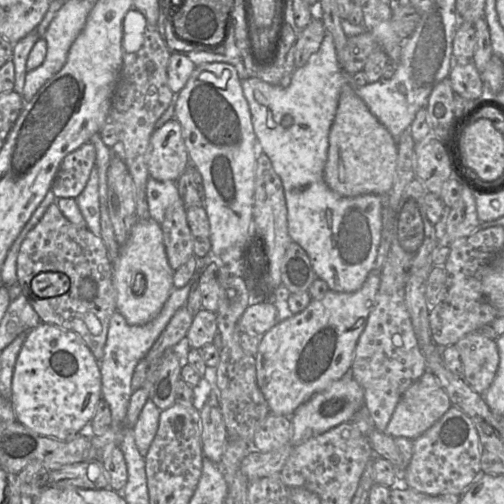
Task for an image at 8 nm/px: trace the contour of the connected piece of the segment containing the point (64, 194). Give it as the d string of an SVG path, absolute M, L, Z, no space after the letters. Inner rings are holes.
M91 142L67 154L51 186L55 197L57 199L78 197L84 190L94 165L96 165L96 149Z

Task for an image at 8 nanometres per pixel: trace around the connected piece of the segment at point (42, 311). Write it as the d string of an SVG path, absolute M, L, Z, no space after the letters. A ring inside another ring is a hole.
M54 202L21 244L17 257L17 278L22 294L41 322L76 333L99 363L104 356L110 319L117 312L112 263L102 238L88 228L71 223ZM47 271L66 274L70 280L69 290L61 296L38 298L31 290L31 281L39 273Z

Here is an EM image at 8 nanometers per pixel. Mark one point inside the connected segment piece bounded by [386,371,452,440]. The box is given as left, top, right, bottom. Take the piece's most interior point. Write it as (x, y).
(425, 401)

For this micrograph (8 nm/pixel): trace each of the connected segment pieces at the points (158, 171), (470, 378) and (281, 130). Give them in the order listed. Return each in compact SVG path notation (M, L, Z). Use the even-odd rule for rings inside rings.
M175 118L154 130L150 139L147 167L157 181L177 181L189 166L181 125Z
M471 332L455 344L463 366L462 377L478 394L483 394L492 384L499 365L495 340L480 332Z
M326 32L318 51L311 55L304 66L294 70L288 87L271 85L259 78L241 80L257 141L283 184L289 236L306 251L317 278L324 280L329 289L335 292L354 292L362 287L374 269L383 229L384 196L364 194L343 197L332 191L324 180L329 133L336 115L341 88L349 82L349 77L338 62L333 36Z

